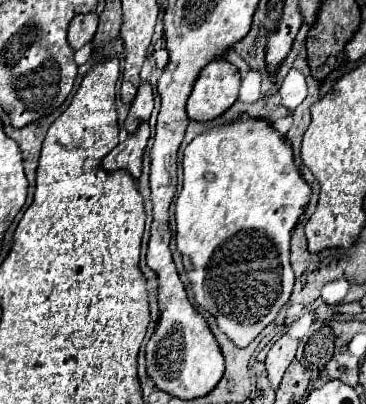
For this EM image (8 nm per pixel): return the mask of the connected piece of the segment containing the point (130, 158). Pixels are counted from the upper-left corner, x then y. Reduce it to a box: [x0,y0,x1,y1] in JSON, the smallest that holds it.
[103,124,149,180]

